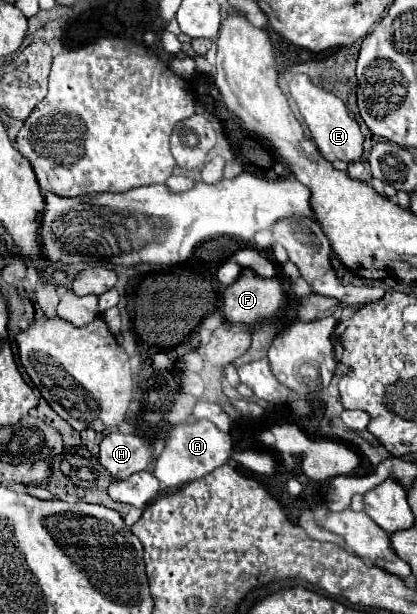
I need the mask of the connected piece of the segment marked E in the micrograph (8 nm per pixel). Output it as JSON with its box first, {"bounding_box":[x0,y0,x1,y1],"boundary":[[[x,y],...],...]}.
{"bounding_box":[290,74,364,162],"boundary":[[[296,74],[290,80],[290,94],[298,104],[298,110],[300,110],[302,118],[304,118],[304,122],[306,122],[310,134],[312,134],[312,140],[316,142],[316,146],[320,148],[322,156],[328,162],[334,162],[334,160],[358,162],[360,160],[362,142],[364,142],[364,138],[360,134],[360,126],[356,124],[356,120],[352,120],[348,116],[344,102],[336,94],[314,86],[312,80],[306,74]]]}

